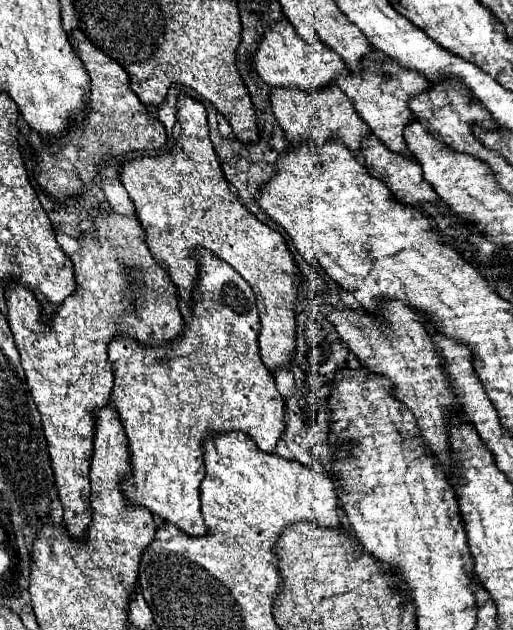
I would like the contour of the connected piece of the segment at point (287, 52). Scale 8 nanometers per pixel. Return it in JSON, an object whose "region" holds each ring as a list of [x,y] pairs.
{"region":[[[278,19],[264,33],[258,51],[254,53],[254,69],[270,87],[298,87],[320,89],[334,81],[336,75],[348,73],[344,61],[324,43],[308,43],[296,35],[288,19]]]}

